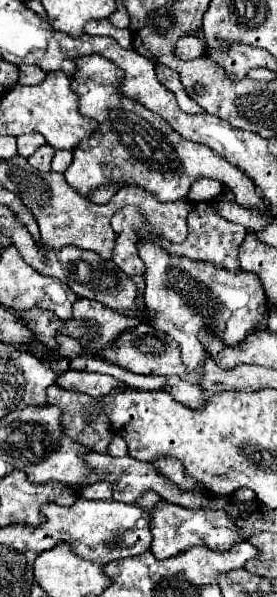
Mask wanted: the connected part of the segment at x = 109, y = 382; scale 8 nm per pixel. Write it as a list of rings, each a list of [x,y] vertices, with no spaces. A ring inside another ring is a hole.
[[[66,371],[66,373],[58,375],[56,385],[62,387],[62,389],[68,389],[68,391],[86,393],[90,397],[108,395],[116,387],[122,387],[124,389],[124,383],[120,383],[118,379],[114,379],[110,375],[86,373],[86,371]]]

